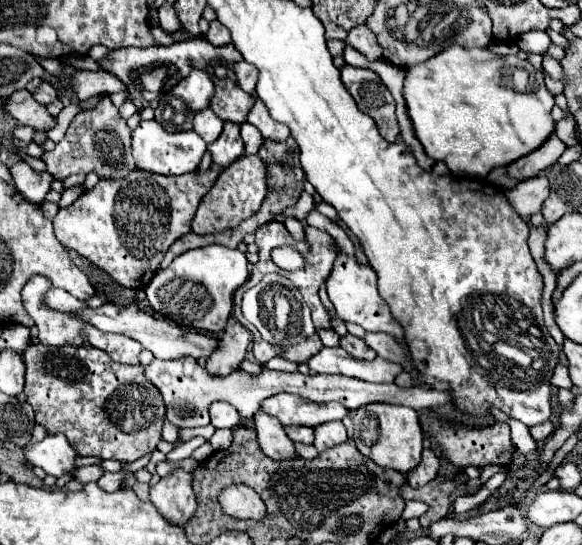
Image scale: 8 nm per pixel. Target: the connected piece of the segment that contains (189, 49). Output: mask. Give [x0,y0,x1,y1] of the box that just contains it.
[100,37,242,107]

